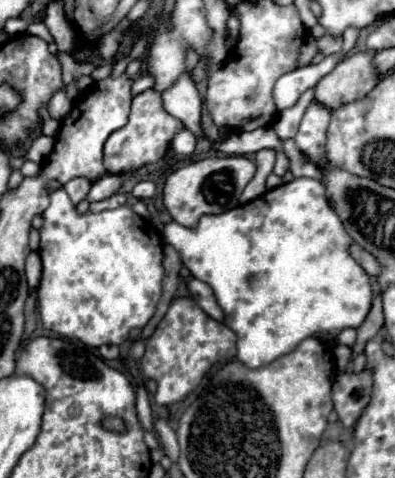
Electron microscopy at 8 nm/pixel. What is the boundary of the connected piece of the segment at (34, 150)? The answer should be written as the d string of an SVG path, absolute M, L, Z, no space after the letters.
M43 134L36 137L26 153L24 160L35 161L36 163L42 164L46 161L49 154L52 152L55 145L55 137L45 136Z

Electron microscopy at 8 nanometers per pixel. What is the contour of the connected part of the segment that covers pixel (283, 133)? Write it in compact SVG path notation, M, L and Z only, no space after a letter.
M313 89L305 91L305 93L301 95L301 99L299 99L291 109L279 113L277 121L273 123L273 129L275 129L275 133L279 135L281 141L293 139L293 137L297 135L297 129L299 129L299 123L301 123L301 119L303 119L303 113L305 113L305 109L311 105L311 101L313 101Z

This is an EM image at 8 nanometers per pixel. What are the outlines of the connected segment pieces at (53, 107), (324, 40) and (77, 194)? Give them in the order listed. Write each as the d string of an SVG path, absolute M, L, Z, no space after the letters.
M64 89L57 91L47 105L50 116L58 121L62 121L70 113L72 107L73 101L68 99Z
M325 35L317 41L319 45L319 51L325 53L325 55L333 55L333 53L339 53L343 49L343 37L333 37L333 35Z
M77 177L77 179L71 179L69 183L65 183L63 189L69 193L69 197L71 197L75 203L79 203L81 199L85 199L85 197L89 195L89 191L91 191L91 181L85 179L85 177Z

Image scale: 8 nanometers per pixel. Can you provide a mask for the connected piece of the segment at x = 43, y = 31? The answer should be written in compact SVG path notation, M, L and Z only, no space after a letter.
M43 22L32 23L28 26L26 32L30 35L40 37L47 43L54 42L52 35Z

